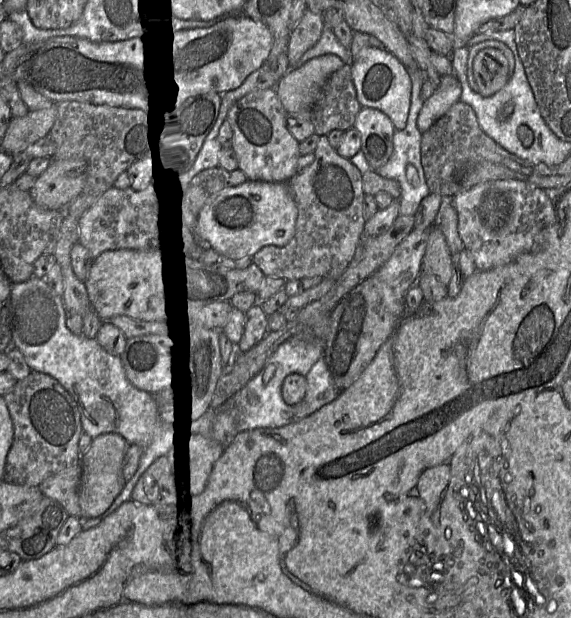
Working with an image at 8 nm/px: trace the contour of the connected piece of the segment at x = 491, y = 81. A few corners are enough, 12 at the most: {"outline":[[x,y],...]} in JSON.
{"outline":[[495,48],[474,58],[477,93],[490,97],[510,78],[507,59]]}

